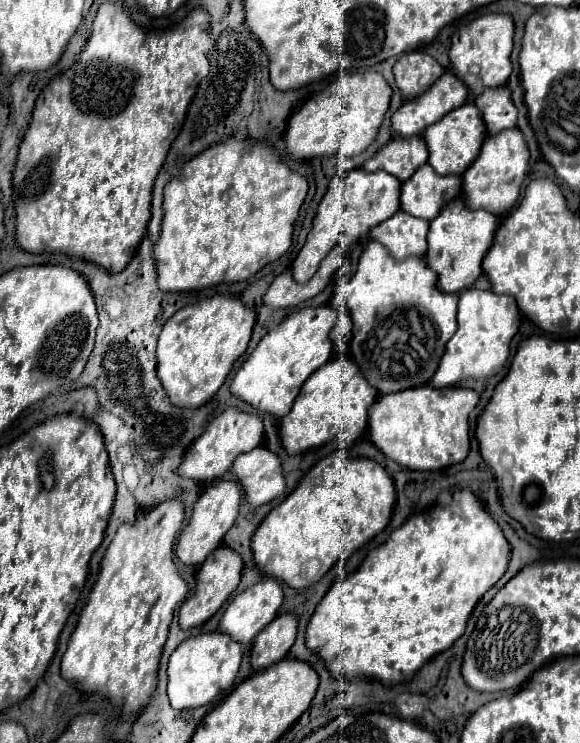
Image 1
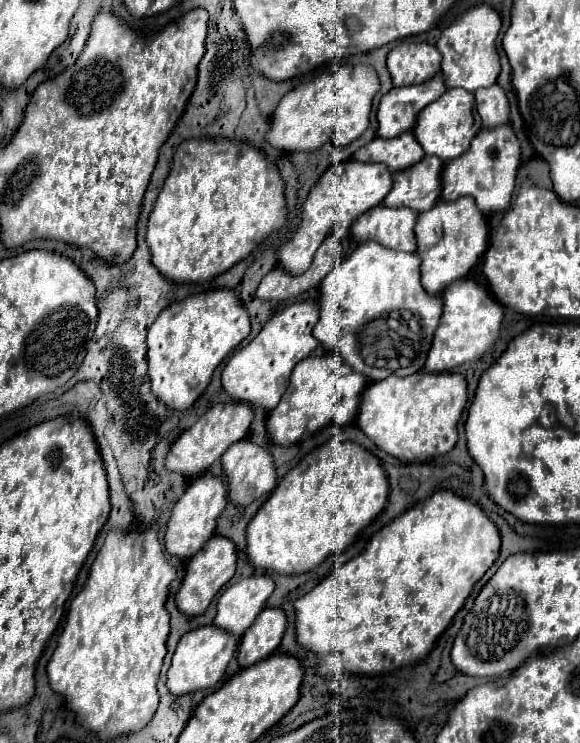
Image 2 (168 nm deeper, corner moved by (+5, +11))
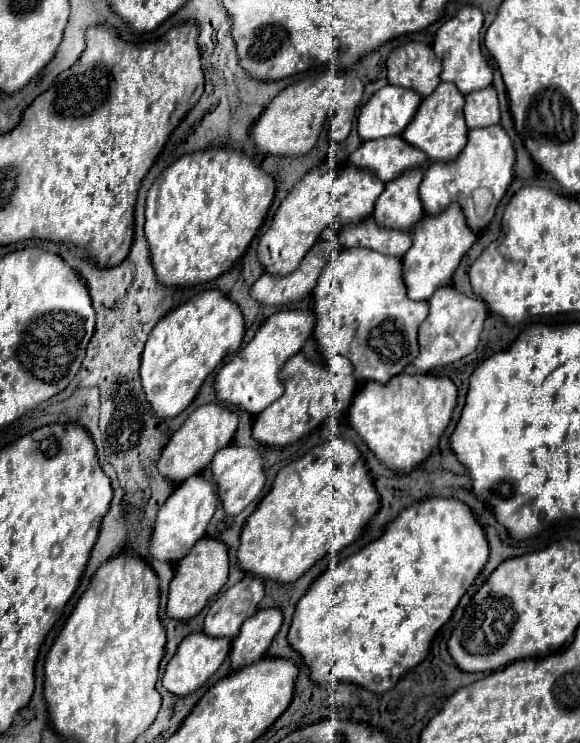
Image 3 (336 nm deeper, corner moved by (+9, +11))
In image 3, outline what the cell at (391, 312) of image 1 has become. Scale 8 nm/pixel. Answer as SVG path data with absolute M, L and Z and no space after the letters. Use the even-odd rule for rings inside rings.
M347 248L325 266L323 274L317 280L317 286L313 288L313 300L313 311L317 316L313 338L317 348L327 354L341 354L349 358L357 380L377 380L385 384L415 360L419 352L417 330L429 314L429 304L407 298L399 258L381 256L379 252L373 252L369 248Z

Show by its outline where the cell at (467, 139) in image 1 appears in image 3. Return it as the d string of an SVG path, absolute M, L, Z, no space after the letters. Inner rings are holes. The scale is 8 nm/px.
M441 82L433 94L425 96L415 118L407 126L407 132L403 132L403 140L413 144L415 148L421 148L431 160L455 160L459 152L467 144L467 124L463 118L463 94L455 88L455 84Z

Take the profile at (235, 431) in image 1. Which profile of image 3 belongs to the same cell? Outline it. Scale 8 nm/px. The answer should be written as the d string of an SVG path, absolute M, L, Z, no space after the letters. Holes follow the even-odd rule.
M217 404L199 406L195 412L189 414L189 418L183 422L183 426L171 436L169 444L163 448L161 458L159 458L159 472L175 484L201 472L213 460L213 456L219 448L225 448L231 444L237 424L239 424L239 418L233 410L227 410Z

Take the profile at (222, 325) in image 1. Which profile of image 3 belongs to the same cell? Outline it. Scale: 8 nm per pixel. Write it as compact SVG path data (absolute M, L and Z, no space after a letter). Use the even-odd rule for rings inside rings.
M219 290L201 292L191 300L187 300L185 304L181 304L179 308L171 310L167 316L163 316L151 330L149 340L145 342L145 350L141 354L141 370L139 370L141 386L153 408L153 414L165 420L165 418L175 418L179 412L183 412L197 396L199 386L215 370L215 366L221 364L225 356L233 354L241 346L243 330L245 330L245 324L243 324L241 310Z

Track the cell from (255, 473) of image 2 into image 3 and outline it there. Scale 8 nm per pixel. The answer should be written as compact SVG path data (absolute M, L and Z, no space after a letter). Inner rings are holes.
M229 444L225 448L221 448L211 462L211 470L213 470L213 480L217 482L217 494L221 498L223 510L229 516L239 514L241 510L245 510L263 490L265 486L265 472L263 472L263 460L261 454L255 448L241 448L235 444Z

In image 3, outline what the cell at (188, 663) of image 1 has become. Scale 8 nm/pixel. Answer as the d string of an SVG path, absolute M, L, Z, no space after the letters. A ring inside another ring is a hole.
M203 632L189 634L179 644L175 656L167 664L167 670L165 670L165 676L163 676L163 686L169 692L173 692L175 696L187 696L187 694L195 692L197 688L201 688L209 680L211 674L215 674L219 670L225 656L229 654L229 648L231 648L229 638L213 638L213 636L207 636Z

